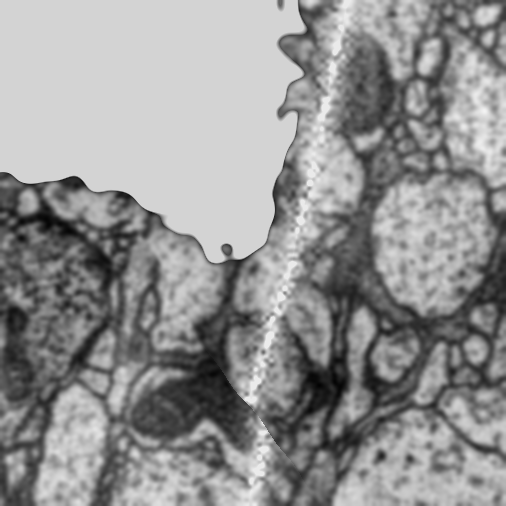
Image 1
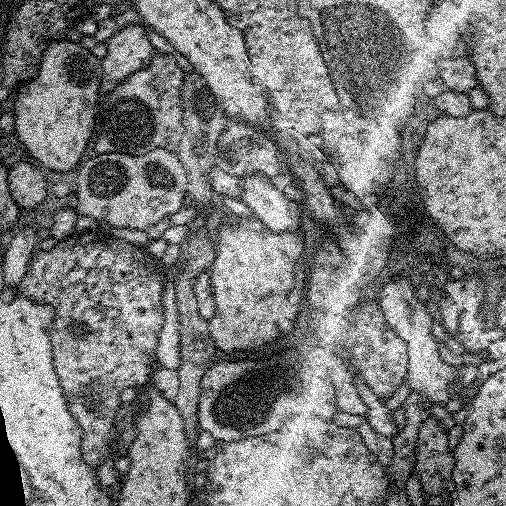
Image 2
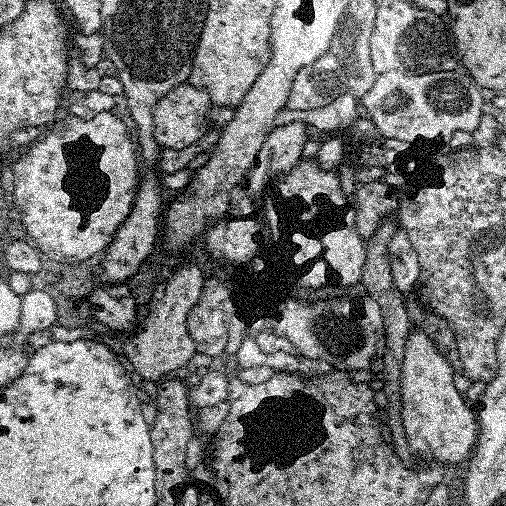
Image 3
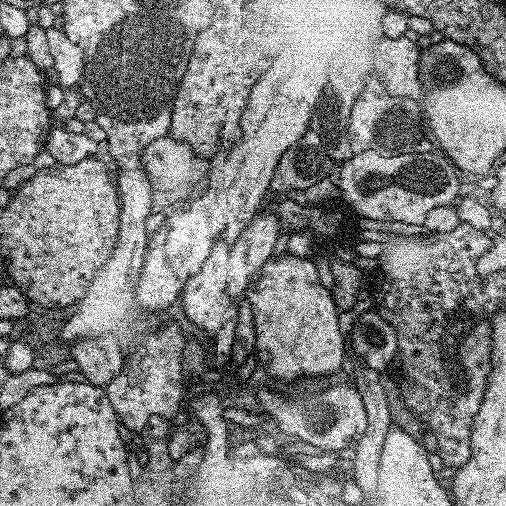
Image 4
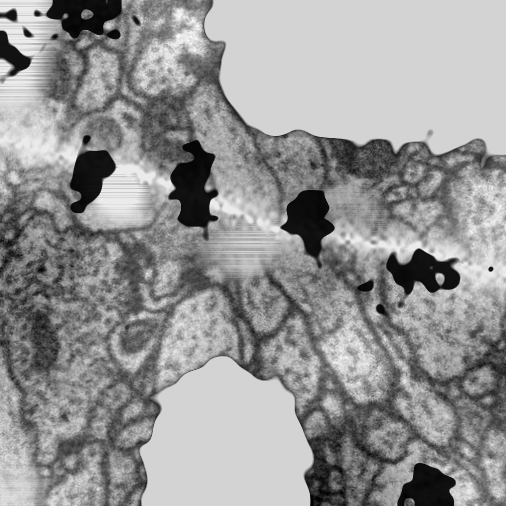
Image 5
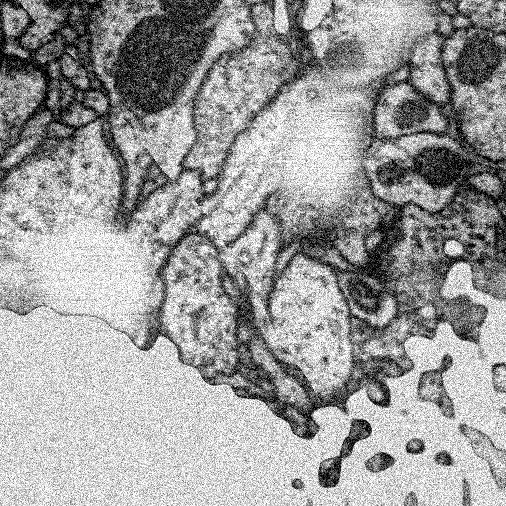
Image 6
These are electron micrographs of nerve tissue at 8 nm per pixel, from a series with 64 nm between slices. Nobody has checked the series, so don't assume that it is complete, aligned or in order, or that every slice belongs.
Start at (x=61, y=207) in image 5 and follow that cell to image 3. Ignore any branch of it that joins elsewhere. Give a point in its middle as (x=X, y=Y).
(x=462, y=140)

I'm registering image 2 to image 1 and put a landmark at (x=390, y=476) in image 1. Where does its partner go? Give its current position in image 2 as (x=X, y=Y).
(x=505, y=438)

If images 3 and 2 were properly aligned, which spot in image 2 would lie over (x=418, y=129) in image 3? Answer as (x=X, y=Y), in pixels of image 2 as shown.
(x=142, y=210)

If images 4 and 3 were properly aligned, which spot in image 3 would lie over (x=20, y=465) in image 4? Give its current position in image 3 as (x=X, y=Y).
(x=38, y=422)

